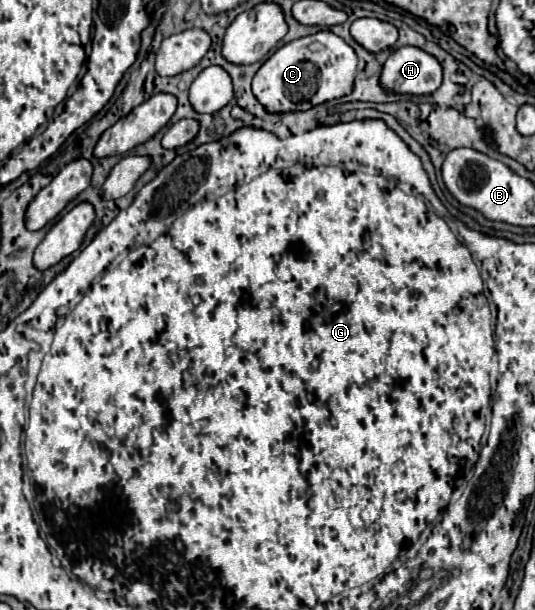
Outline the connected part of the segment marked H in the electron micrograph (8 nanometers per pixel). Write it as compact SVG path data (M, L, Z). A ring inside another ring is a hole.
M402 46L390 54L382 68L382 86L398 94L430 94L442 84L440 62L416 46Z

